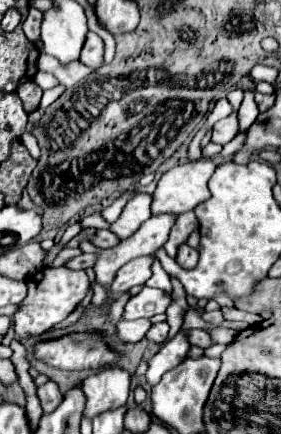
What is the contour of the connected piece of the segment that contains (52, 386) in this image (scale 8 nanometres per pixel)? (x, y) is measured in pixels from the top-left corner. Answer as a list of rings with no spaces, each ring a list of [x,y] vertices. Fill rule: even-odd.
[[[47,381],[45,385],[41,385],[37,389],[37,397],[41,401],[41,407],[43,407],[43,413],[53,413],[57,409],[57,405],[61,403],[61,393],[59,393],[59,387],[57,383],[53,381]]]

